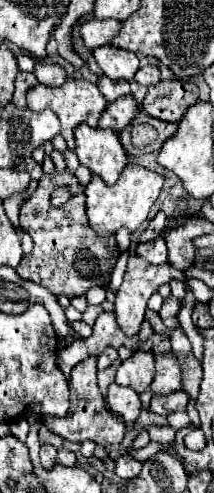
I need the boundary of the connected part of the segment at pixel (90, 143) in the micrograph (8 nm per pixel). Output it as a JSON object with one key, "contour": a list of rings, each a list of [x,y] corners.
{"contour":[[[80,124],[74,134],[76,156],[80,164],[86,166],[92,174],[100,176],[108,186],[112,186],[128,164],[128,156],[118,140],[118,134],[110,130],[90,128],[86,124]]]}

